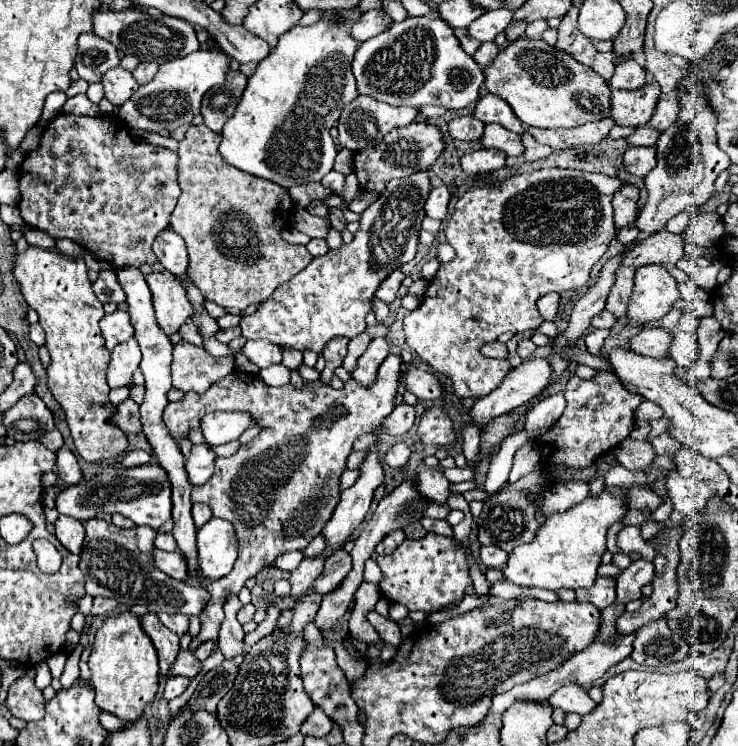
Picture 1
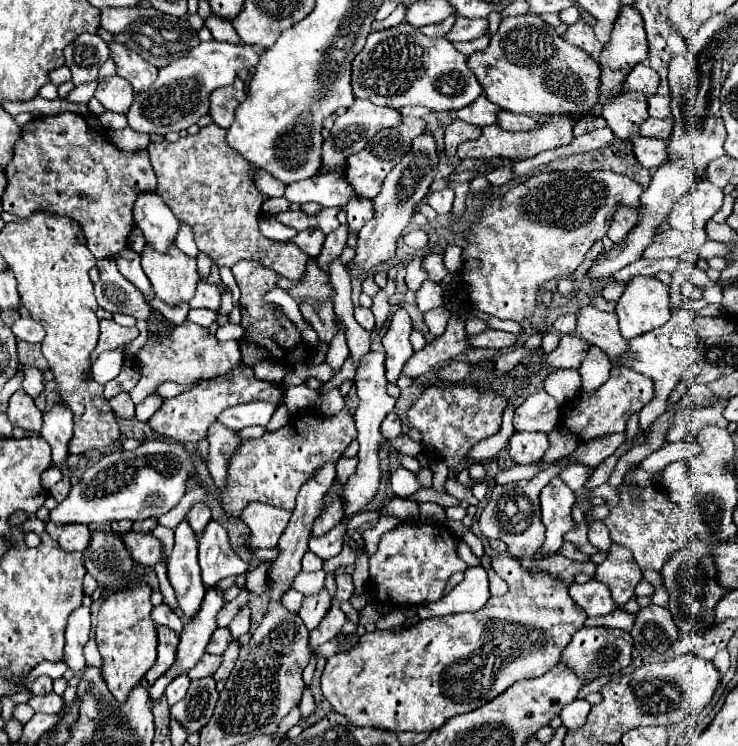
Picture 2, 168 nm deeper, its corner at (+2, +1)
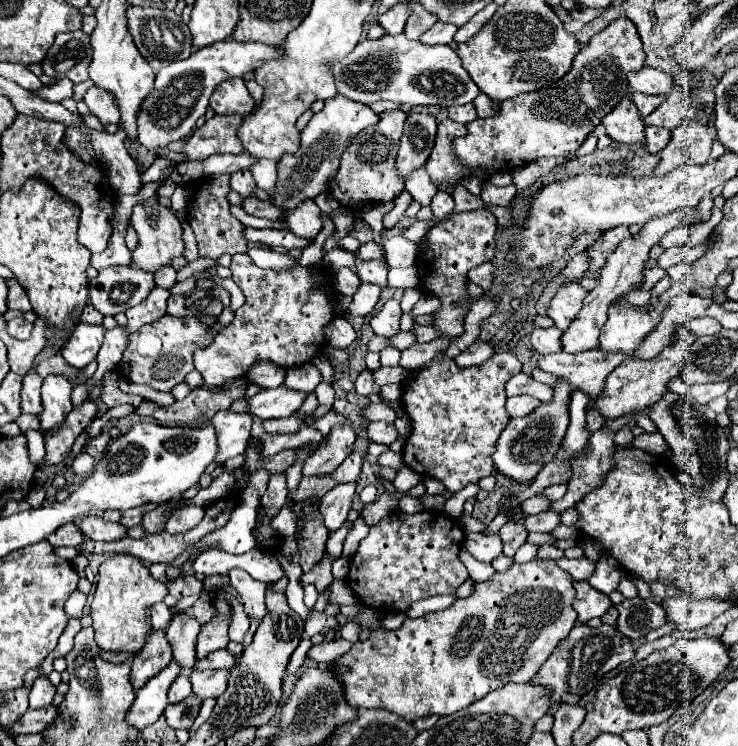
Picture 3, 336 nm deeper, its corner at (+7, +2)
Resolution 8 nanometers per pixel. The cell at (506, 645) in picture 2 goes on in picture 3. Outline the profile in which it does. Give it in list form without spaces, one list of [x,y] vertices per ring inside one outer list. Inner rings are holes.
[[[534,559],[530,563],[512,563],[512,567],[504,573],[494,573],[492,579],[484,581],[484,583],[476,583],[476,591],[472,597],[468,599],[458,599],[452,603],[452,607],[442,609],[442,611],[434,611],[428,613],[424,617],[418,619],[406,619],[398,629],[394,631],[372,631],[370,637],[366,641],[358,641],[352,645],[352,649],[348,653],[344,653],[340,659],[328,663],[328,669],[334,671],[336,679],[342,683],[344,689],[344,699],[348,701],[350,707],[358,707],[358,709],[386,709],[396,713],[398,717],[406,719],[406,721],[416,721],[422,719],[426,715],[438,715],[438,717],[446,717],[452,715],[460,709],[466,709],[470,703],[482,699],[484,695],[508,685],[510,681],[514,683],[528,683],[532,679],[532,675],[536,675],[536,671],[540,669],[540,665],[548,659],[548,655],[552,655],[554,647],[558,647],[558,643],[562,639],[566,639],[568,631],[576,625],[576,611],[572,609],[572,599],[574,599],[574,587],[572,587],[572,577],[562,571],[556,561],[544,561],[544,559]]]

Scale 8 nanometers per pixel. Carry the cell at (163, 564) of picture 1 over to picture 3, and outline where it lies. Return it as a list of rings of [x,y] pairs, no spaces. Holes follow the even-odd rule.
[[[84,517],[80,523],[80,531],[92,541],[120,541],[128,537],[128,529],[122,523],[104,523],[100,517]]]

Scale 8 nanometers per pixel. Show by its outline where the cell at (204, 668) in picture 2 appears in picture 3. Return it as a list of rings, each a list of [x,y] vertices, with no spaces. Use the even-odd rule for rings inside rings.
[[[220,649],[220,651],[214,651],[212,655],[204,657],[204,659],[198,659],[196,661],[196,671],[204,671],[204,669],[232,669],[236,665],[236,657],[230,655],[226,649]]]

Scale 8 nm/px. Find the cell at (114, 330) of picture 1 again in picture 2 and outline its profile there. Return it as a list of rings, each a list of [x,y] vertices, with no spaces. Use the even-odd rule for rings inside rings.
[[[101,320],[99,322],[99,342],[97,342],[95,350],[91,352],[91,360],[95,360],[105,350],[115,350],[115,348],[131,342],[137,336],[139,336],[139,330],[135,326],[123,328],[119,324],[115,324],[113,320]]]

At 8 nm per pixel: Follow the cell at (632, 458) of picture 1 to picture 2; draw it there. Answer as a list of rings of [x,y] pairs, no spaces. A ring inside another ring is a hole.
[[[613,544],[607,558],[597,566],[595,580],[609,586],[613,600],[623,606],[633,596],[637,582],[641,580],[641,568],[633,560],[633,554],[619,544]]]

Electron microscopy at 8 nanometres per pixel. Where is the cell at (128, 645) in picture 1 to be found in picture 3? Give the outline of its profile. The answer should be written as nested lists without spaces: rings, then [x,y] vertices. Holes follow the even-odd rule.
[[[114,555],[100,565],[100,579],[96,585],[90,615],[94,619],[94,639],[100,649],[112,653],[138,655],[144,647],[152,623],[148,623],[148,611],[154,603],[166,597],[166,585],[156,581],[150,571],[132,555]]]

